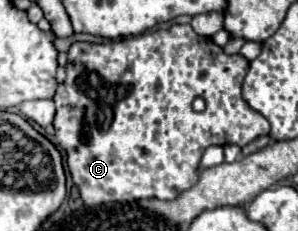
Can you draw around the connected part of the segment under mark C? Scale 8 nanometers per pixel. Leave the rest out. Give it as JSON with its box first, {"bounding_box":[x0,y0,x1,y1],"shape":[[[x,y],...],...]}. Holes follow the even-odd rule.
{"bounding_box":[54,25,270,205],"shape":[[[172,25],[170,29],[156,29],[150,33],[142,33],[136,37],[126,37],[110,43],[74,43],[68,49],[68,65],[66,65],[66,81],[60,85],[58,93],[54,95],[56,103],[56,117],[54,117],[54,129],[56,129],[56,141],[60,147],[66,151],[66,163],[72,175],[74,185],[80,191],[80,197],[84,205],[102,205],[110,201],[134,201],[134,199],[148,199],[148,197],[158,197],[158,199],[174,199],[182,191],[190,189],[200,175],[200,159],[206,147],[210,145],[228,145],[236,143],[240,147],[248,145],[252,139],[260,135],[270,133],[270,123],[264,115],[254,111],[242,97],[242,81],[248,71],[248,61],[236,53],[236,55],[226,55],[220,45],[216,45],[210,37],[202,37],[194,33],[190,25]],[[196,97],[202,97],[206,101],[204,111],[194,111],[192,101]]]}

